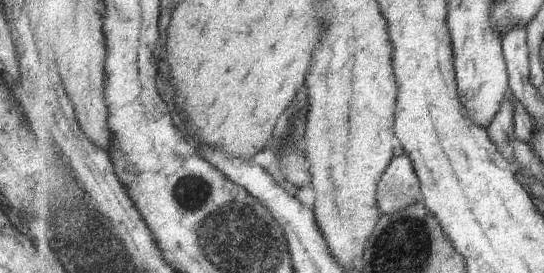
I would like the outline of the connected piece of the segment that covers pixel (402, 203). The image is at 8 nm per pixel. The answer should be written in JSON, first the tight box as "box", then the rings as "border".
{"box":[376,153,421,216],"border":[[[404,153],[395,157],[378,185],[376,198],[382,215],[391,216],[421,202],[421,186],[411,158]]]}

